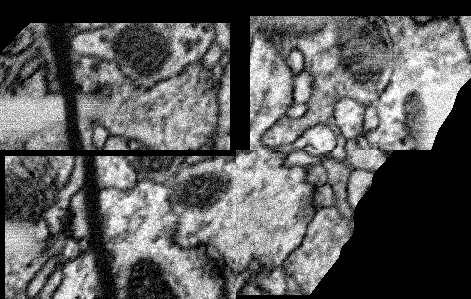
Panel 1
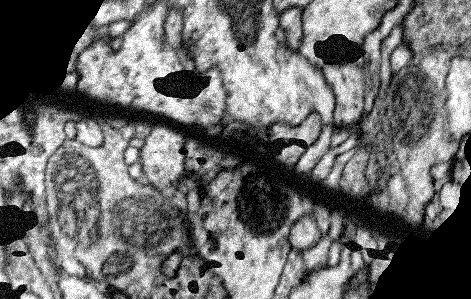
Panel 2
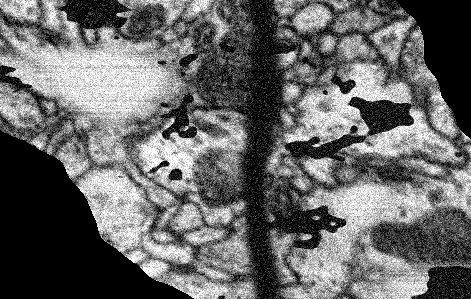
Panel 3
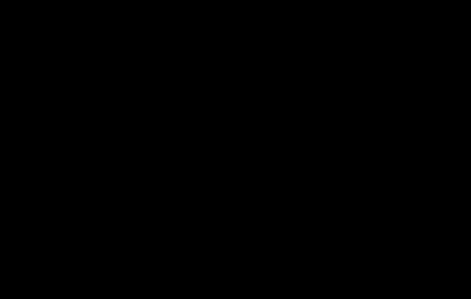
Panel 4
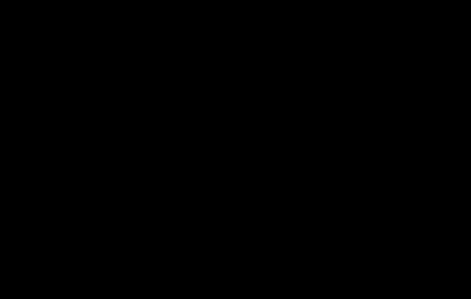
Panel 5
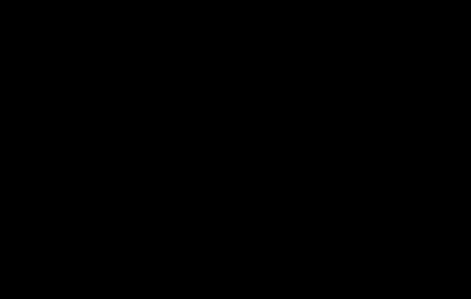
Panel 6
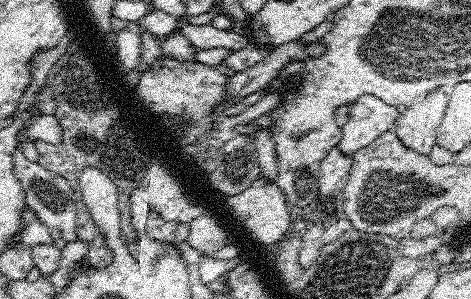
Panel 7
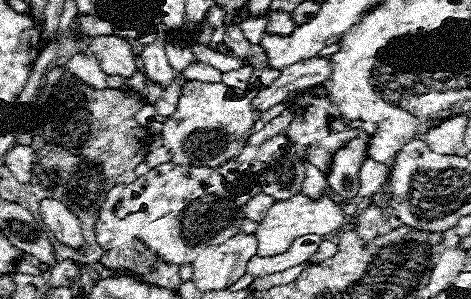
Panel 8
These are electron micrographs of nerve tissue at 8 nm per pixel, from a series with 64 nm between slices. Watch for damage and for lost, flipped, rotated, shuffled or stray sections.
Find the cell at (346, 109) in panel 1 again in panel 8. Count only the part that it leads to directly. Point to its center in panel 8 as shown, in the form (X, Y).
(88, 68)

